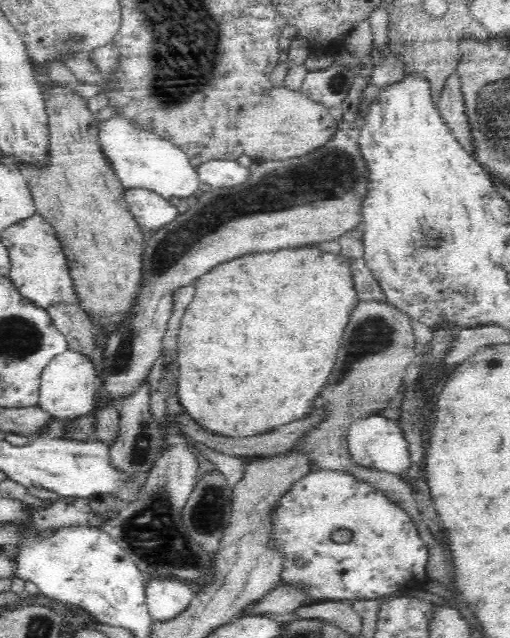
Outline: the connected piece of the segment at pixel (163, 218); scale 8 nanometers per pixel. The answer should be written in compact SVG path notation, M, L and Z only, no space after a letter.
M146 188L125 189L128 209L142 231L156 231L171 222L179 211L166 198Z

